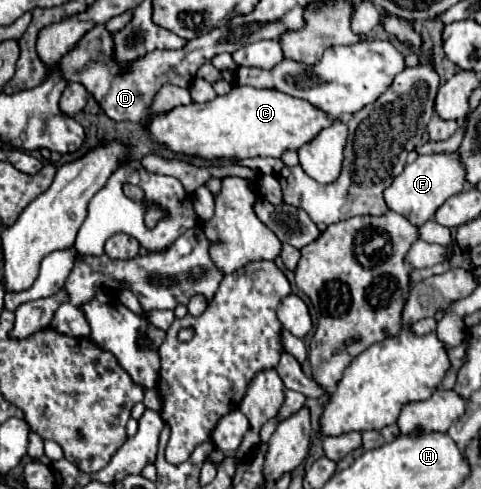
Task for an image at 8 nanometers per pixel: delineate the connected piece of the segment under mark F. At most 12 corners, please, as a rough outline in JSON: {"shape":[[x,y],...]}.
{"shape":[[456,153],[418,155],[384,191],[390,211],[424,225],[464,189]]}

